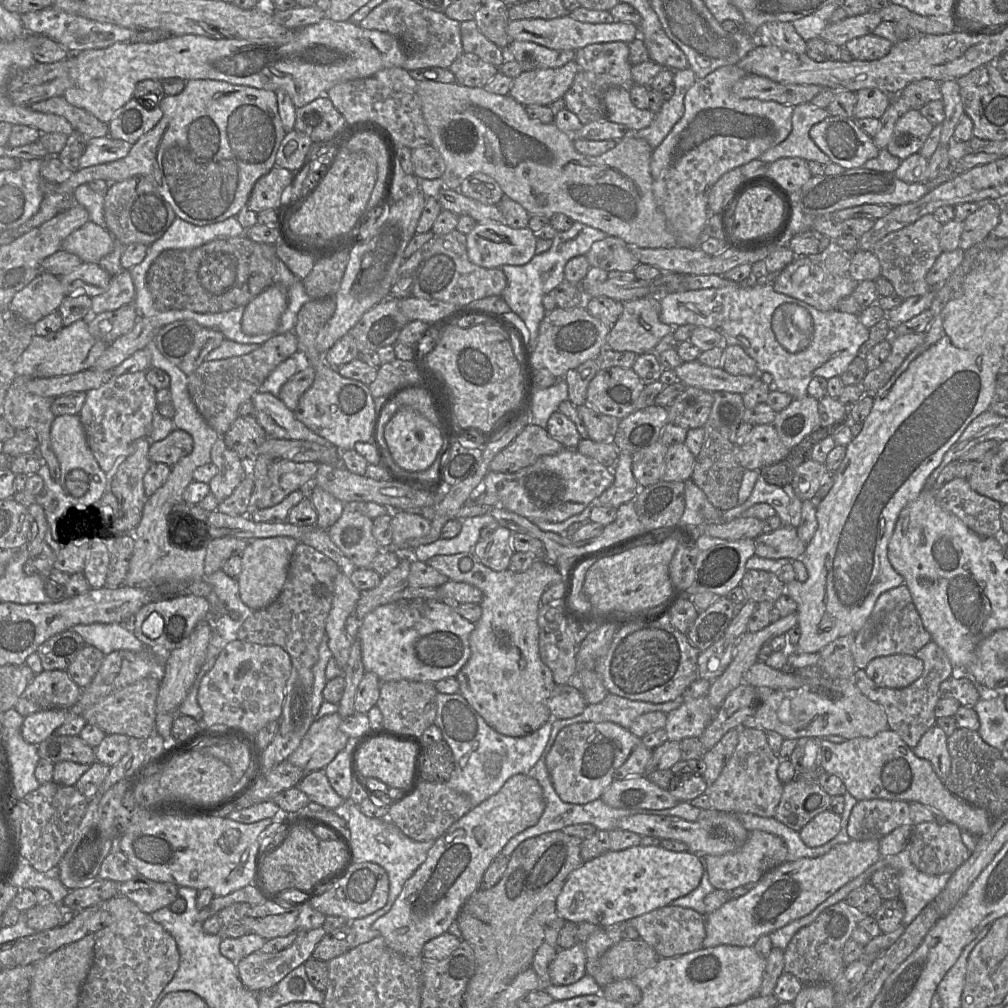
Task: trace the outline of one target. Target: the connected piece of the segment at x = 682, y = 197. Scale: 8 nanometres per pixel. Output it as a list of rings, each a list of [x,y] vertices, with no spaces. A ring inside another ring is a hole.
[[[728,65],[697,79],[684,97],[682,118],[653,150],[650,162],[653,193],[677,247],[698,248],[704,240],[704,228],[709,217],[708,196],[719,178],[732,169],[759,159],[761,154],[783,142],[791,133],[792,106],[774,101],[739,98],[732,92],[733,85],[745,75],[747,72],[737,65]]]

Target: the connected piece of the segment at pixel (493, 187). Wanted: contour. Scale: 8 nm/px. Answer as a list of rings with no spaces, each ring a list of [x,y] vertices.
[[[475,172],[464,179],[459,187],[464,196],[486,205],[498,205],[504,196],[499,184],[489,175]]]

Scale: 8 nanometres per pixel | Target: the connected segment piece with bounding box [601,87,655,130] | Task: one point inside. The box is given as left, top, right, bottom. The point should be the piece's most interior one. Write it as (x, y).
(619, 109)

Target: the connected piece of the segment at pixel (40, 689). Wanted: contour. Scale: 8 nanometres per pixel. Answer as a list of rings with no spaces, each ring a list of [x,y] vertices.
[[[43,670],[34,676],[14,708],[23,717],[43,710],[70,708],[81,692],[66,670]]]

